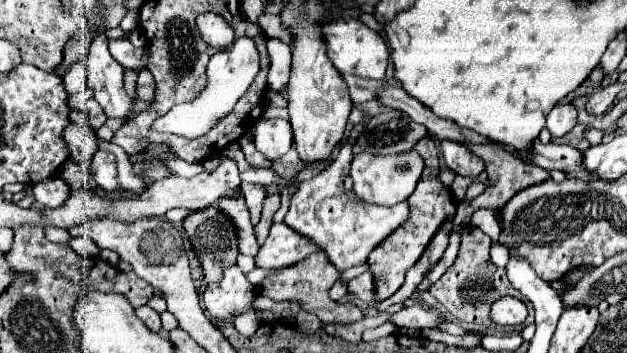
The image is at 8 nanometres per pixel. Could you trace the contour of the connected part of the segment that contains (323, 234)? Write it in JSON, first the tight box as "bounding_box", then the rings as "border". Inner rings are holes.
{"bounding_box":[284,144,410,272],"border":[[[352,144],[344,146],[338,154],[338,158],[318,176],[314,176],[308,182],[298,180],[286,180],[288,186],[296,186],[296,192],[292,192],[290,208],[284,218],[284,222],[294,228],[296,232],[308,236],[312,242],[316,242],[328,256],[328,260],[342,272],[354,266],[362,266],[368,262],[370,252],[398,228],[398,224],[406,224],[406,218],[410,218],[410,206],[408,202],[398,202],[390,208],[366,204],[358,198],[350,198],[354,190],[344,188],[345,177],[350,171],[352,162]]]}

